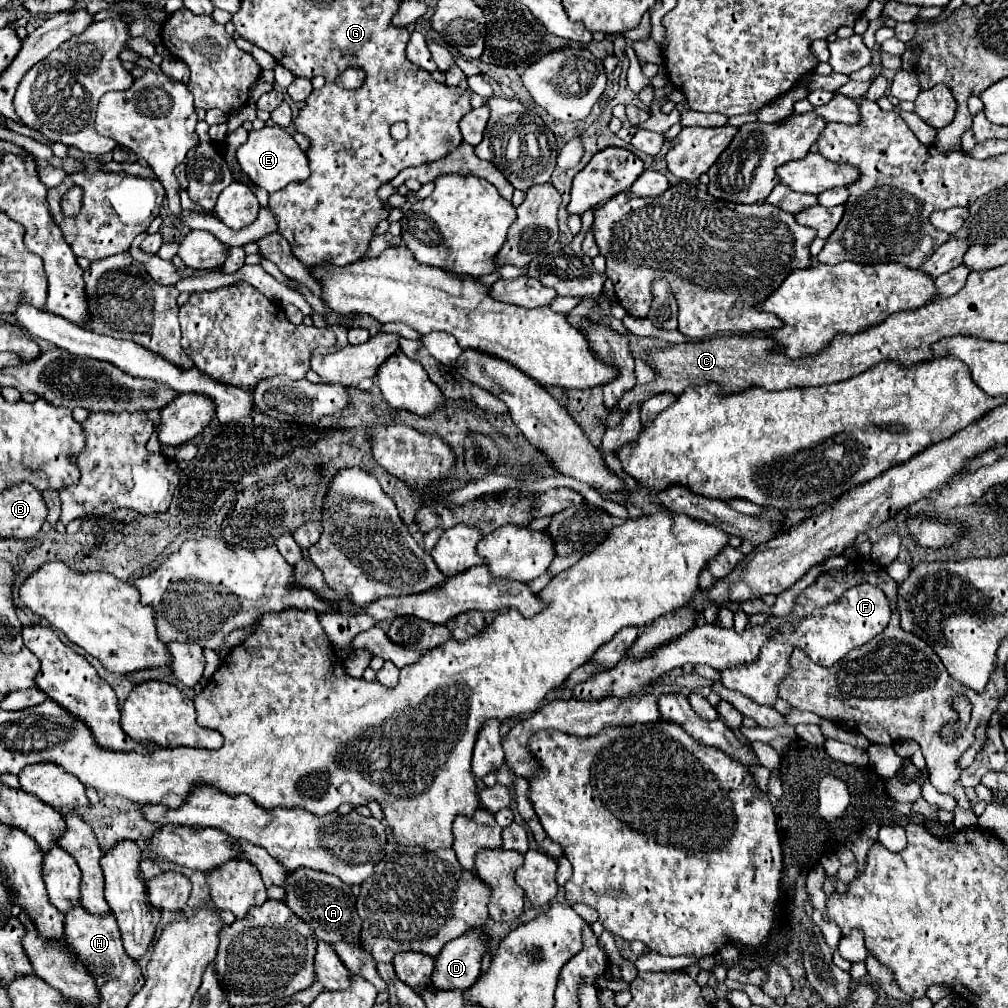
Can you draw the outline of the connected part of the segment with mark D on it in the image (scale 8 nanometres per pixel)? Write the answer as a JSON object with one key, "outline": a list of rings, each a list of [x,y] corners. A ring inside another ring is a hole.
{"outline":[[[472,929],[466,935],[448,941],[436,957],[436,969],[430,985],[436,989],[460,989],[466,991],[480,975],[480,961],[490,943],[482,929]]]}

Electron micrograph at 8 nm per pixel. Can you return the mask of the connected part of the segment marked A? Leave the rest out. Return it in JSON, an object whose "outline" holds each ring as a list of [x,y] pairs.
{"outline":[[[296,869],[286,879],[286,903],[296,915],[306,921],[316,939],[324,943],[336,943],[336,941],[348,941],[358,943],[360,935],[360,917],[356,913],[356,897],[350,893],[350,887],[336,879],[334,875],[312,871],[312,869]]]}

